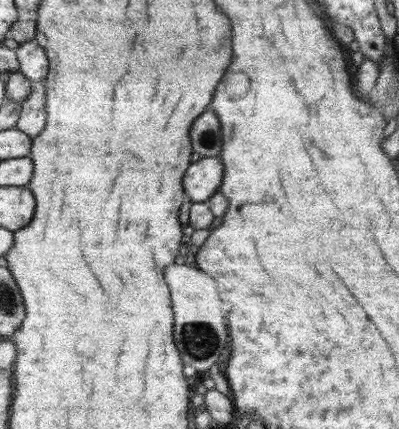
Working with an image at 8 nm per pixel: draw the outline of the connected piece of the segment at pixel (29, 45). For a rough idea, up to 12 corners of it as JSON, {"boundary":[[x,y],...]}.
{"boundary":[[34,39],[17,50],[21,71],[46,82],[51,60]]}

